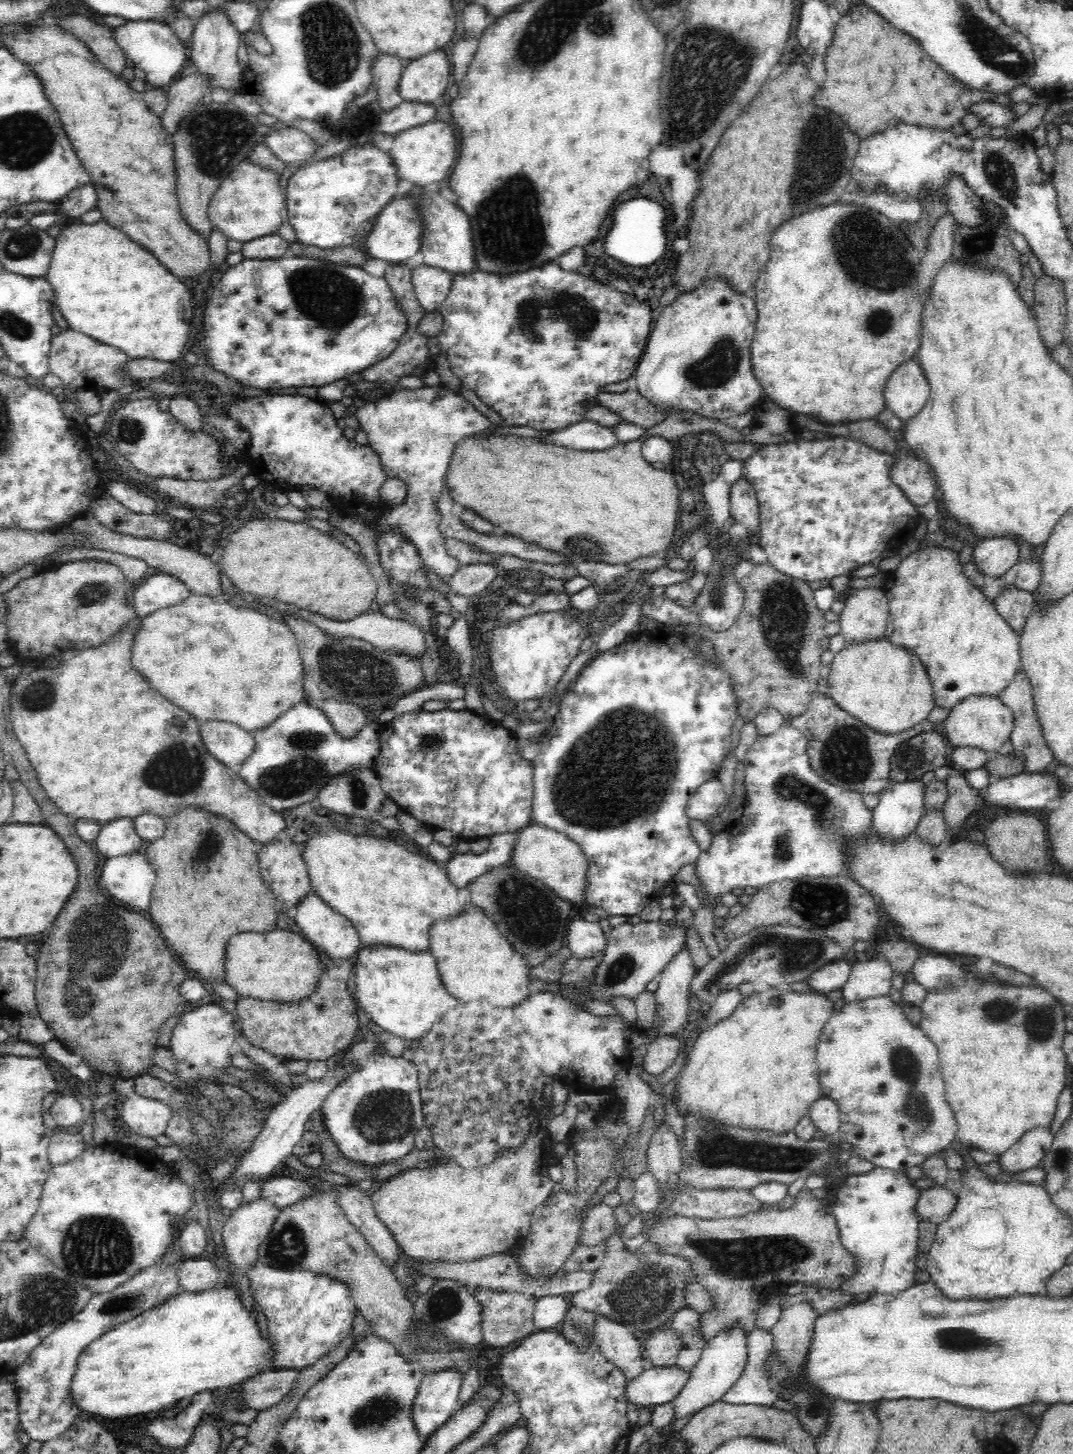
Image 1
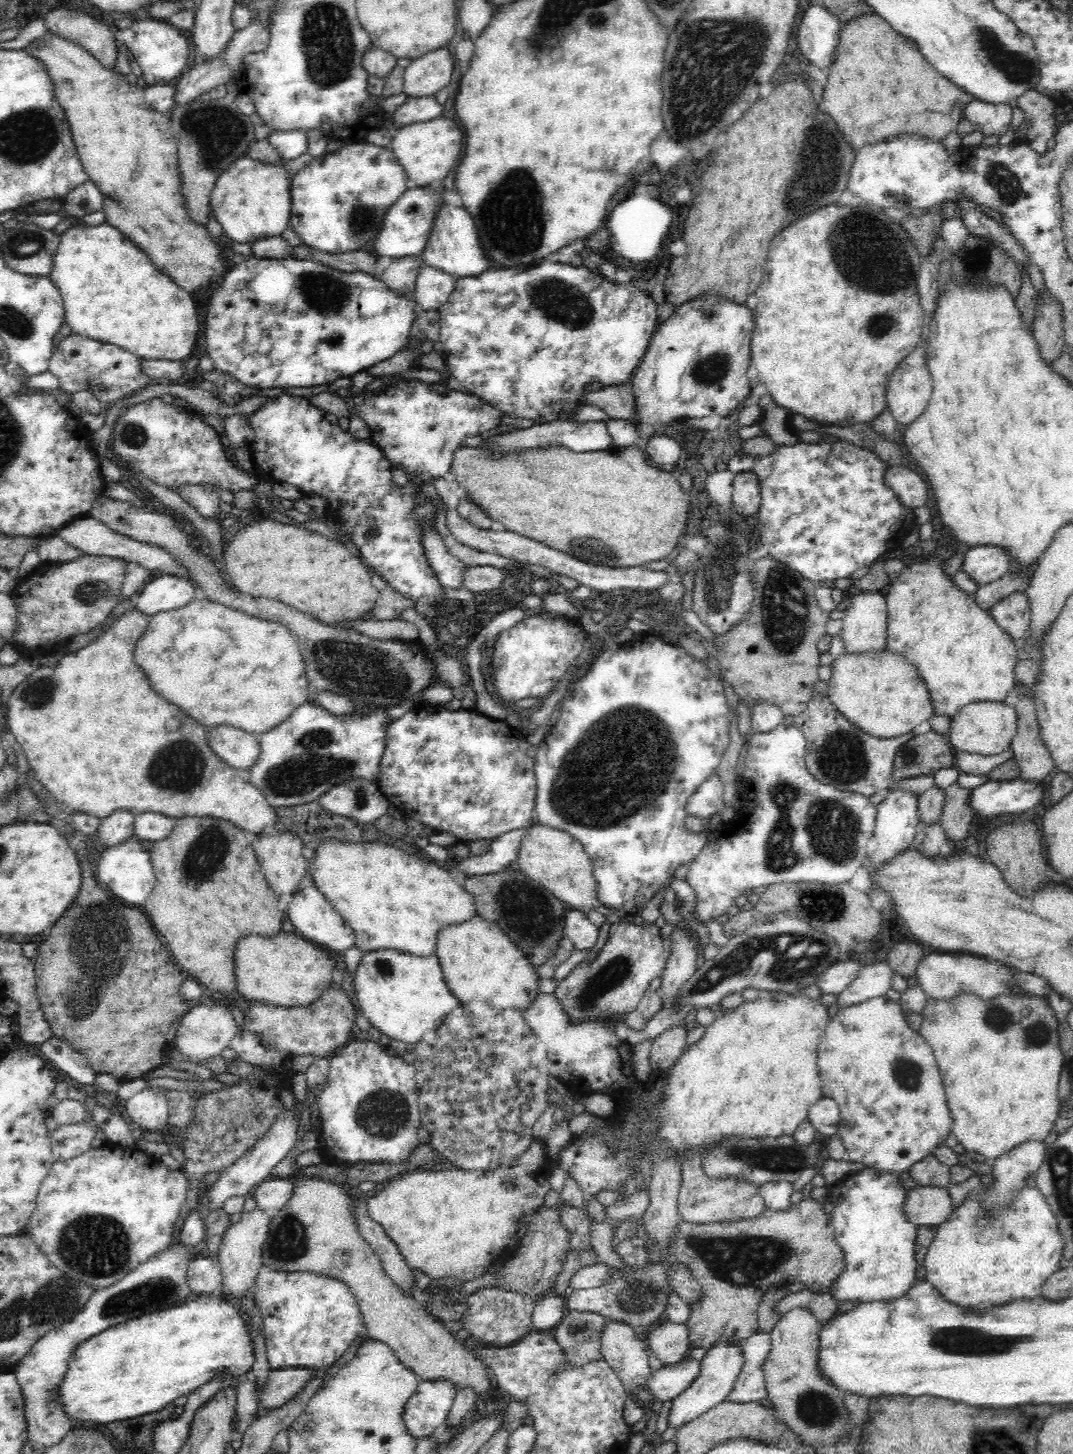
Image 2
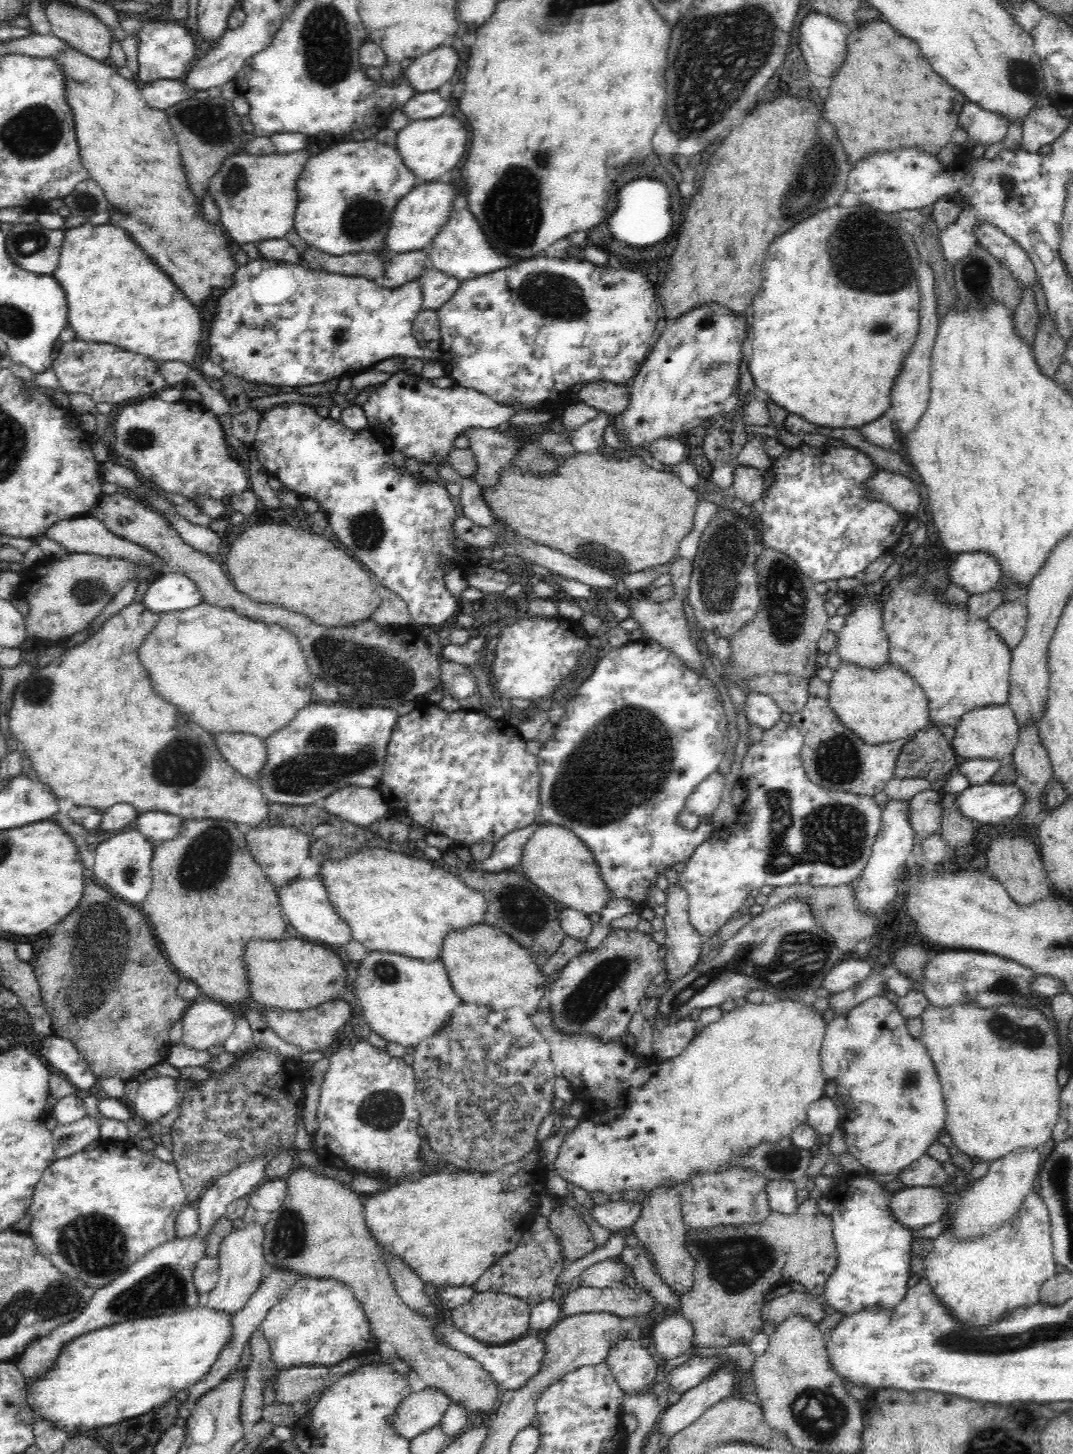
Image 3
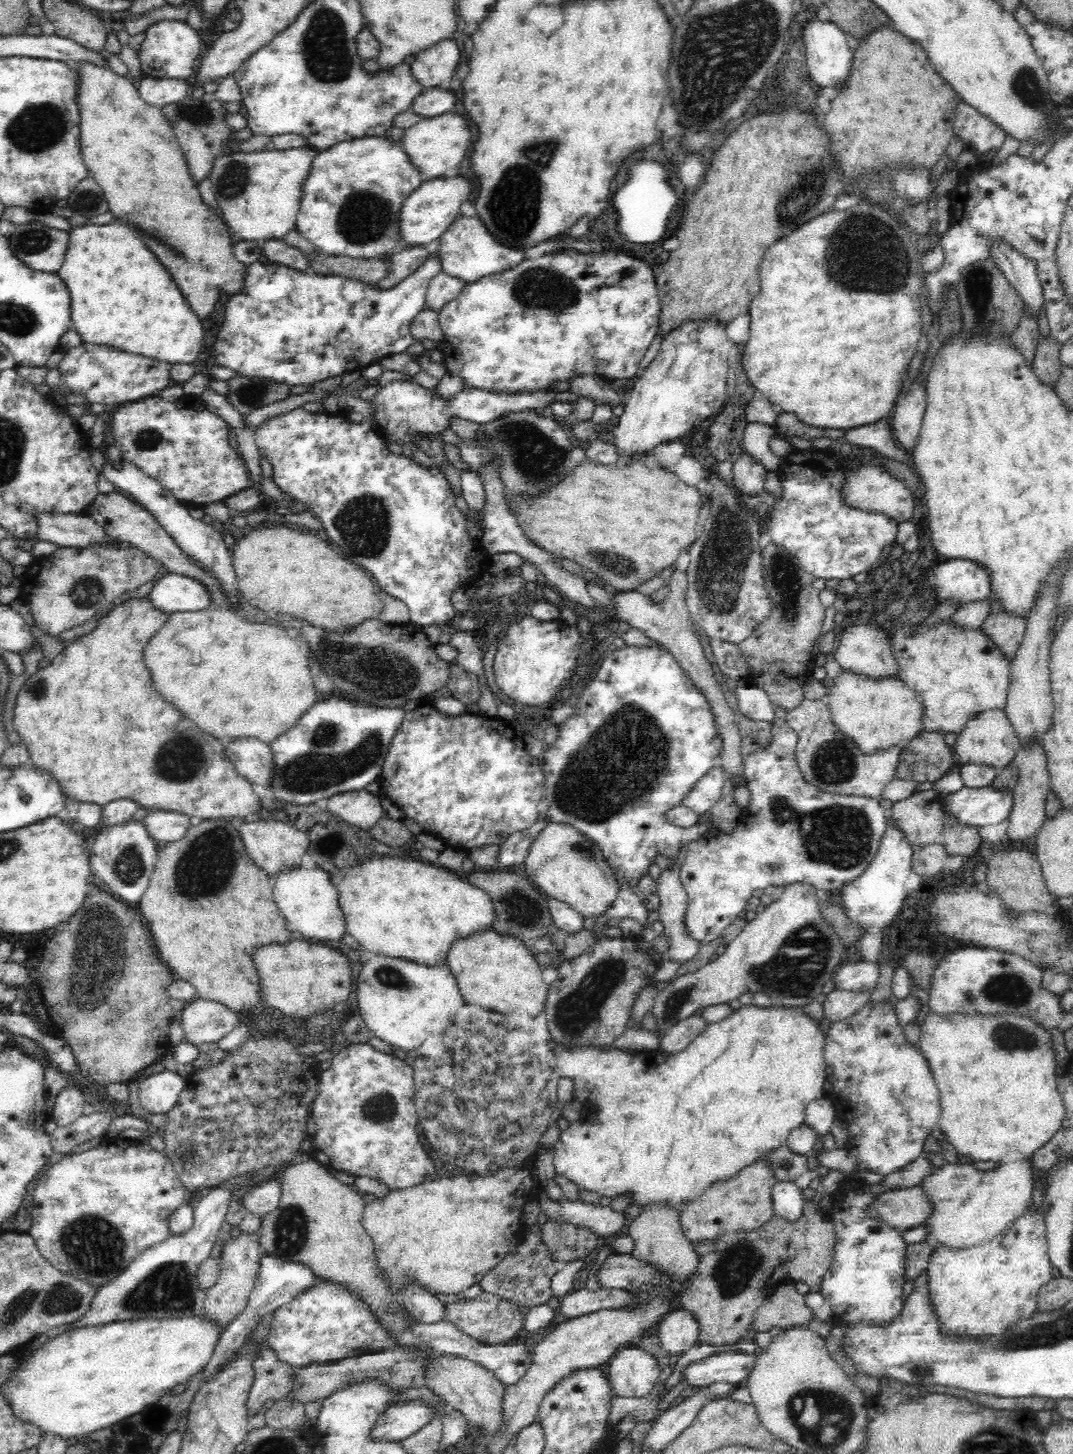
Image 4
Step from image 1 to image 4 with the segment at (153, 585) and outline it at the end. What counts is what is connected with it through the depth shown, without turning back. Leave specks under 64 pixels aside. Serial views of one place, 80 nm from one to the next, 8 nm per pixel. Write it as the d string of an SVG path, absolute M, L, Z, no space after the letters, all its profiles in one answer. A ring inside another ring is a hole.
M175 573L157 580L148 597L157 610L168 614L213 608L211 594L200 581Z

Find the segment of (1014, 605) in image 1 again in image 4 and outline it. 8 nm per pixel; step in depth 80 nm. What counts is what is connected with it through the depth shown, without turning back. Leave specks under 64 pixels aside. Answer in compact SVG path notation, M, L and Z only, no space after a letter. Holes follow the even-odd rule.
M1001 612L989 616L980 630L995 642L1010 663L1020 648L1026 626L1027 620L1024 618L1012 616L1009 612Z

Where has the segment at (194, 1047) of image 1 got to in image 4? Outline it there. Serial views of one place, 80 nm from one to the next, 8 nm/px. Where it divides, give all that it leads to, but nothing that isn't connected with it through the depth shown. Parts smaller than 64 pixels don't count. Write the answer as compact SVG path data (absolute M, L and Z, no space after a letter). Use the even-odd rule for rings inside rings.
M208 999L188 1001L176 1019L182 1024L184 1041L192 1045L218 1043L239 1026L239 1018L234 1011Z

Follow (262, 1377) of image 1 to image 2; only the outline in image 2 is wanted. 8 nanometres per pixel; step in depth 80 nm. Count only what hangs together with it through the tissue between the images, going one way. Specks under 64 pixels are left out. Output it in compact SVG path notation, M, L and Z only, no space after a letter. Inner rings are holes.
M286 1367L272 1370L267 1385L258 1388L259 1407L276 1409L293 1399L313 1378L314 1370L304 1367Z

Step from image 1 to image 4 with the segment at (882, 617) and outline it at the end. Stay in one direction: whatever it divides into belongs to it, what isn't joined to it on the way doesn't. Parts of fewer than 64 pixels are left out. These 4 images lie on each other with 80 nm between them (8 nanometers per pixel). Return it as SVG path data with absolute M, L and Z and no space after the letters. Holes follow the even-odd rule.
M862 618L842 634L838 650L834 650L832 655L833 659L840 665L841 670L851 671L852 674L871 679L885 679L890 675L898 678L899 666L886 640L886 633L880 632L876 626L868 626L866 622L868 620Z

